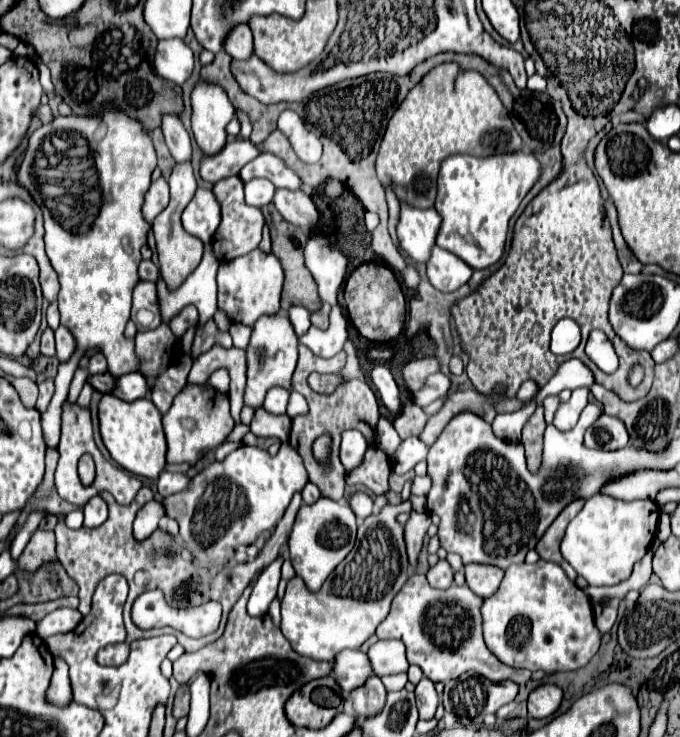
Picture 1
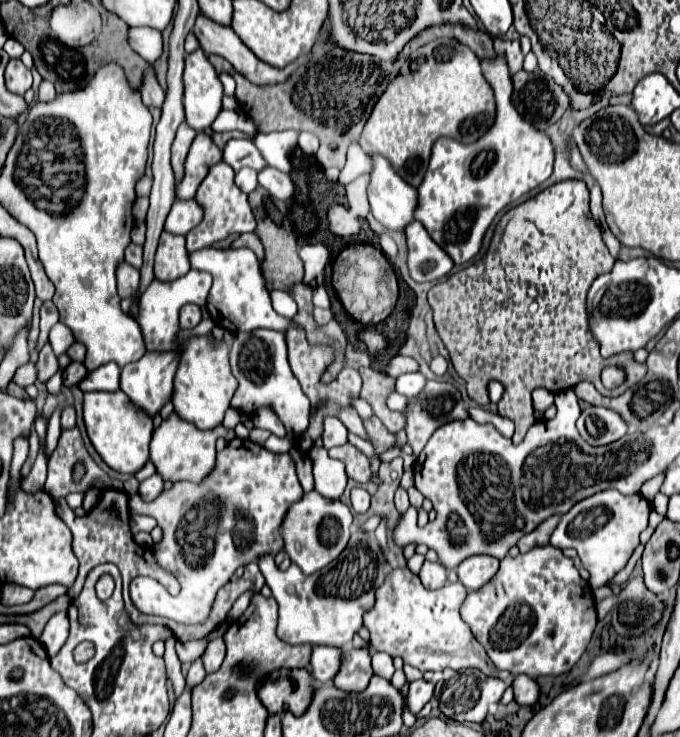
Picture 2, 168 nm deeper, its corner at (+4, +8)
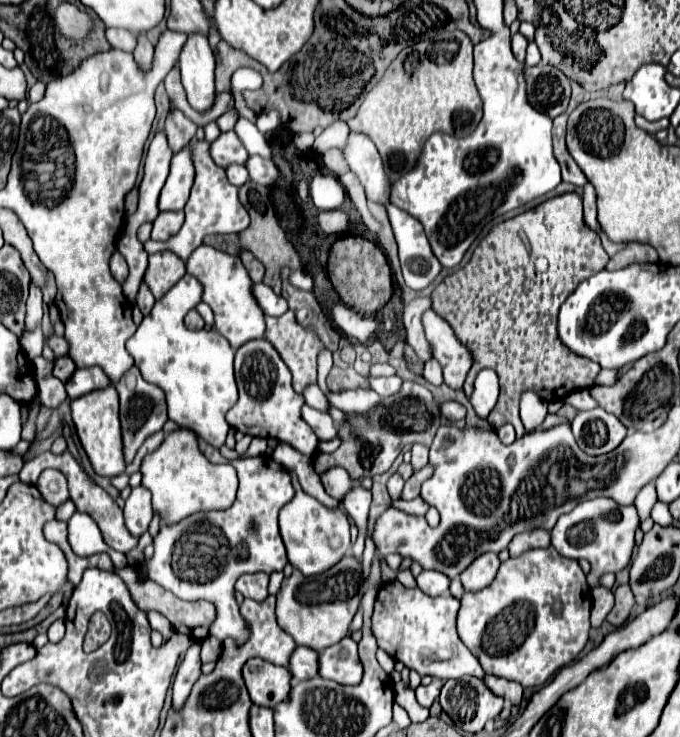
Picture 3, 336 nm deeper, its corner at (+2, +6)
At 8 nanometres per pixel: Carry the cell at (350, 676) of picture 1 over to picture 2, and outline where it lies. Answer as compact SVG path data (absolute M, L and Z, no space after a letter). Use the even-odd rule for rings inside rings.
M324 645L312 647L308 671L312 673L316 685L332 685L332 679L340 669L340 655L342 651L336 647L324 647Z

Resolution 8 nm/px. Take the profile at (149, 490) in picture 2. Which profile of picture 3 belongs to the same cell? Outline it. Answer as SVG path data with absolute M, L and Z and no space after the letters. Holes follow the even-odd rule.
M134 487L130 497L126 499L124 505L124 517L126 517L126 527L130 533L140 537L142 533L148 531L148 525L152 521L152 493L146 487Z

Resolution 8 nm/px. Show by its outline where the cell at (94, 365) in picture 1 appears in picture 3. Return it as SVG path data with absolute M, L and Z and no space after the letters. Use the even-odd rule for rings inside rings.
M50 335L50 337L48 337L48 345L54 349L54 355L56 355L56 357L66 357L68 351L70 351L70 345L68 345L68 341L66 341L64 337L54 337L54 335Z

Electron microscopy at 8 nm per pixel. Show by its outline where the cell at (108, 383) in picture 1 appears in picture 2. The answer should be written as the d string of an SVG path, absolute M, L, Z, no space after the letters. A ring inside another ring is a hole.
M70 363L64 371L62 371L62 379L64 379L64 385L66 387L72 387L72 385L78 385L80 379L86 377L86 367L82 363Z

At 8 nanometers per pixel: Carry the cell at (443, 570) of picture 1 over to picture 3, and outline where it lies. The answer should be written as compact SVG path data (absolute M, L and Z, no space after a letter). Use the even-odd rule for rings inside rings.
M422 571L418 577L418 587L426 593L426 595L442 595L448 591L448 585L450 585L450 579L438 571Z

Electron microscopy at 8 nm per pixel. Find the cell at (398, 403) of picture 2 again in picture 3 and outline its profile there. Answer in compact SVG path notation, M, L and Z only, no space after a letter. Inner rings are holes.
M356 389L356 391L344 391L344 393L330 393L332 405L342 409L348 415L362 415L368 409L376 407L382 403L382 397L376 391L366 391L366 389Z

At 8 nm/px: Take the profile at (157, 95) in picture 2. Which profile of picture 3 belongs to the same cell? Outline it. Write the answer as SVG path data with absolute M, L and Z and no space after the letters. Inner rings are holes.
M146 35L138 37L138 45L134 49L134 59L140 65L142 71L150 71L152 69L152 59L154 59L154 47L150 45L150 41L146 39Z

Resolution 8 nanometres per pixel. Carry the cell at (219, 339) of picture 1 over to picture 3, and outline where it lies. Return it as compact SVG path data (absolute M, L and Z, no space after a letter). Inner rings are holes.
M134 367L134 377L132 377L132 369L114 385L118 395L120 395L120 421L122 421L122 439L124 439L124 453L126 453L126 461L130 463L138 451L138 447L144 443L144 439L156 431L162 429L162 425L168 419L166 413L166 395L160 387L150 385L148 381L142 379L142 375L136 371Z

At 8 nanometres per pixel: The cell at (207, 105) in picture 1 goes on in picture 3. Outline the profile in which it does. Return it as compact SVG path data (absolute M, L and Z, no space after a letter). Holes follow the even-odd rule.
M188 35L188 41L180 53L180 75L192 109L206 113L214 105L214 67L216 59L204 35Z

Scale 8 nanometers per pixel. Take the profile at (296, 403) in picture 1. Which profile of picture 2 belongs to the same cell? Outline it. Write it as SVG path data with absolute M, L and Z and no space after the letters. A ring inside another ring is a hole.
M256 329L252 333L240 333L234 337L234 345L230 349L230 365L234 377L240 381L230 407L236 411L244 411L252 417L258 409L270 407L286 431L294 437L302 435L310 425L310 401L304 395L298 379L294 377L288 359L286 359L286 341L284 333Z

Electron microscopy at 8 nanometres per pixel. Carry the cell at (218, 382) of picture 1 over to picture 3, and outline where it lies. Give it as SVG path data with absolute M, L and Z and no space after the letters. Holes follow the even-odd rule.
M186 273L162 299L154 303L152 311L138 325L138 331L128 339L126 347L132 353L136 367L142 371L142 377L164 389L172 421L180 427L194 429L196 435L212 447L220 447L230 429L226 413L238 399L232 367L235 351L217 331L186 329L184 317L202 301L202 291L202 283Z

